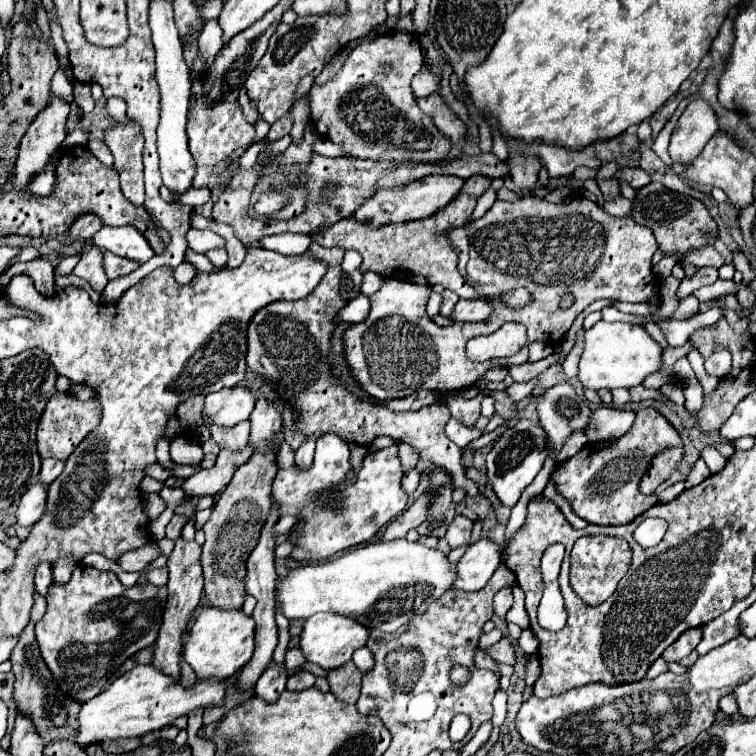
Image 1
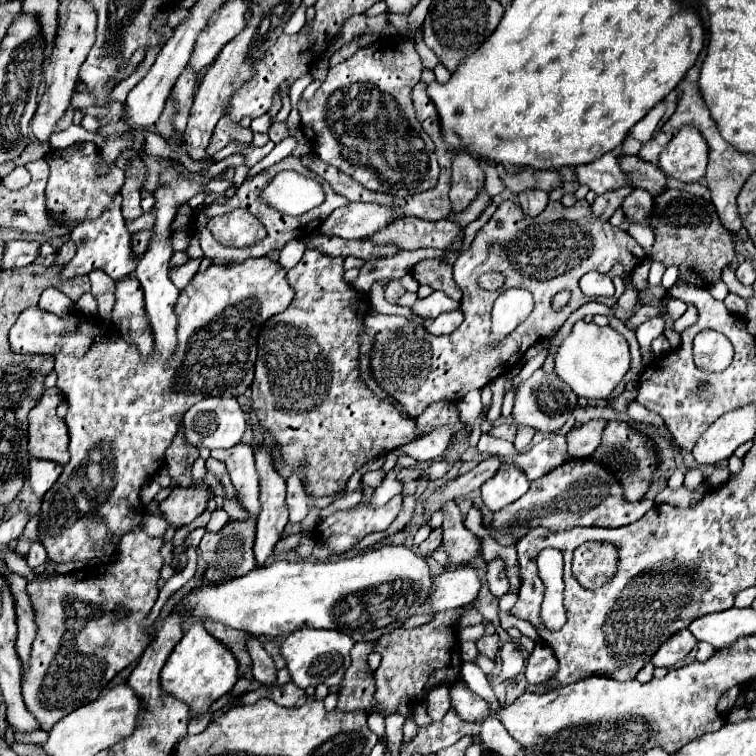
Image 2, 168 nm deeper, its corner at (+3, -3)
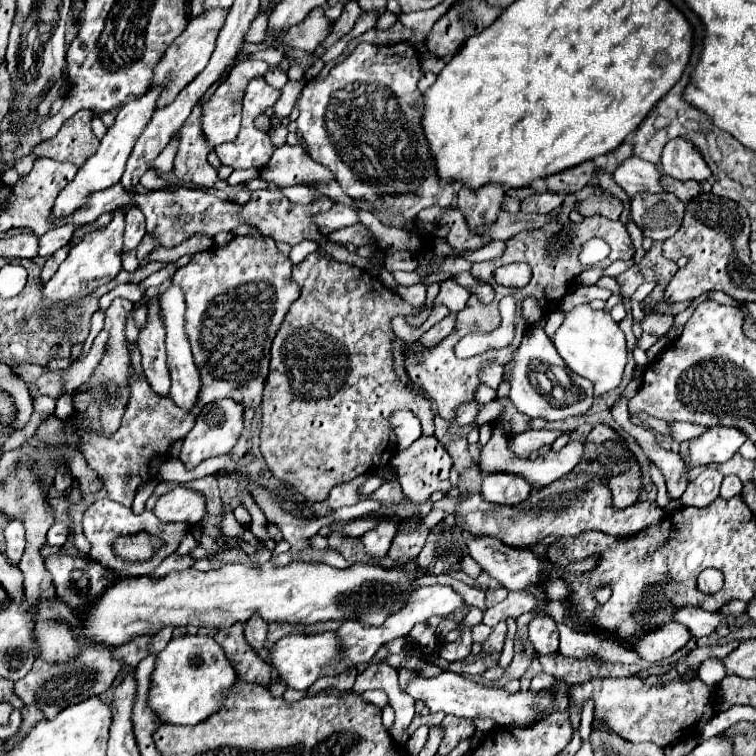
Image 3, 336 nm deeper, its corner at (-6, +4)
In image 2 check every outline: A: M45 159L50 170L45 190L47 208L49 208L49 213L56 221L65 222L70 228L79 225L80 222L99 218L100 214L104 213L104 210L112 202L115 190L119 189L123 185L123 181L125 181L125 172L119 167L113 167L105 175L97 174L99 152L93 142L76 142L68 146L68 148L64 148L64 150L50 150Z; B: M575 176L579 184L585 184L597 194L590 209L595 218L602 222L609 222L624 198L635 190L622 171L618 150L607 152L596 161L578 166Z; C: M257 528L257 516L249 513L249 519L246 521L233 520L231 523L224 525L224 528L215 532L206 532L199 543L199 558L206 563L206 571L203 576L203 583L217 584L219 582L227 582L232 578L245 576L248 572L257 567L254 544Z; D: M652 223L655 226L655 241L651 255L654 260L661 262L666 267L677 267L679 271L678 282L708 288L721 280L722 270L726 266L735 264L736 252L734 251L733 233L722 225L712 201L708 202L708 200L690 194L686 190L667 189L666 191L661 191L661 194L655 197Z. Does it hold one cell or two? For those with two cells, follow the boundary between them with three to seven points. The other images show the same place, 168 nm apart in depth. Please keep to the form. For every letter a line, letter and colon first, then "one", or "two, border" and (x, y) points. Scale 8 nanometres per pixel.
A: one
B: two, border (629, 185), (623, 185), (617, 189), (608, 190), (597, 195)
C: one
D: one

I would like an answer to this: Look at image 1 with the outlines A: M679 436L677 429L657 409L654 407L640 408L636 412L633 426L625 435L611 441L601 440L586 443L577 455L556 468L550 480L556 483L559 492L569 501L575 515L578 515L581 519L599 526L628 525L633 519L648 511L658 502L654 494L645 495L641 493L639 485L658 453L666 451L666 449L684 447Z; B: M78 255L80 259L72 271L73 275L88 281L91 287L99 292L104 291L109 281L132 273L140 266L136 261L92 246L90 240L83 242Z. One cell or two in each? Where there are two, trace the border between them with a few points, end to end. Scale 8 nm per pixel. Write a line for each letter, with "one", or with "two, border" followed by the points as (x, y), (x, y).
A: one
B: two, border (102, 251), (102, 266), (109, 280)

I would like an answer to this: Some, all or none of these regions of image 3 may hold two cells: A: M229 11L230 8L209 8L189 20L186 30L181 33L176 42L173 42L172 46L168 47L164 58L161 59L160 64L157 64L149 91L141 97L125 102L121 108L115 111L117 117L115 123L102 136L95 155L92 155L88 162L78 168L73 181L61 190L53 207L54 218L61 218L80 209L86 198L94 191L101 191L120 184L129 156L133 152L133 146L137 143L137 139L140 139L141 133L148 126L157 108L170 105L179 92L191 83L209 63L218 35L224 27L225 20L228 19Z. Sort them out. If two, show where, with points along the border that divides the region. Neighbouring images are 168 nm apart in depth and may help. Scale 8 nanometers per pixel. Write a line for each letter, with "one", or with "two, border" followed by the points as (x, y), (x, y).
A: two, border (152, 86), (162, 82), (165, 84), (156, 101), (158, 107)

